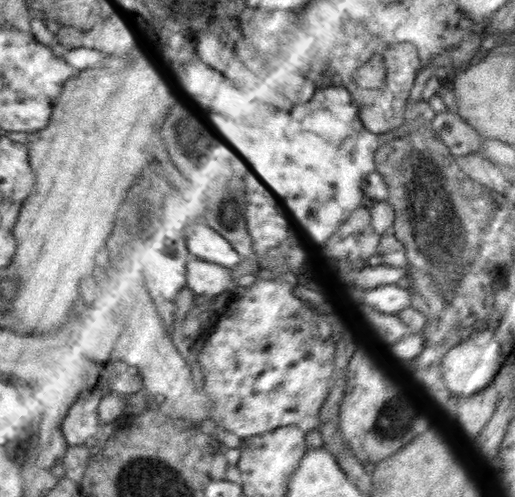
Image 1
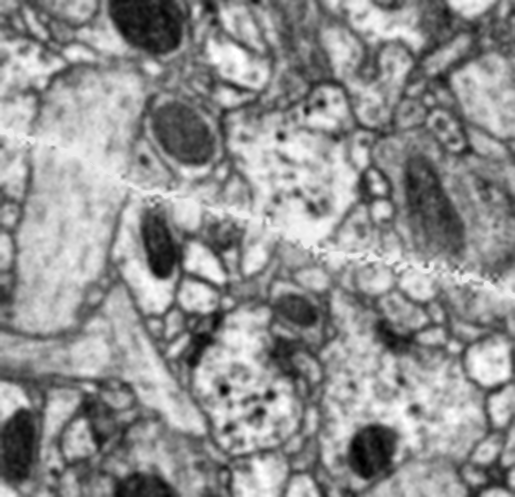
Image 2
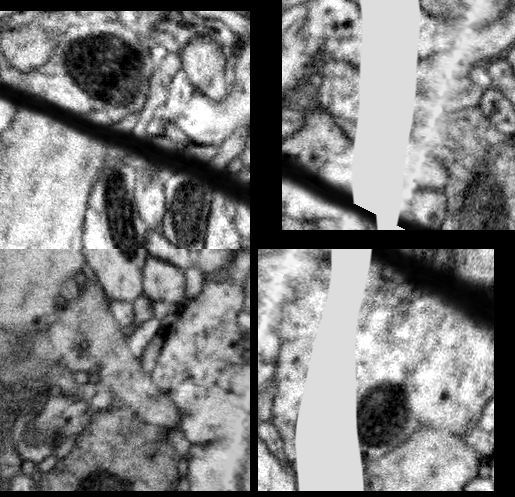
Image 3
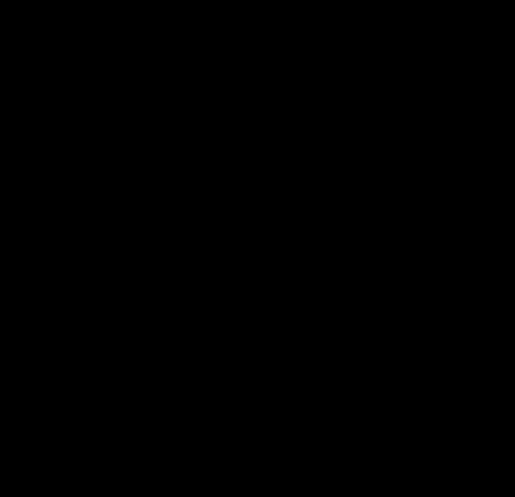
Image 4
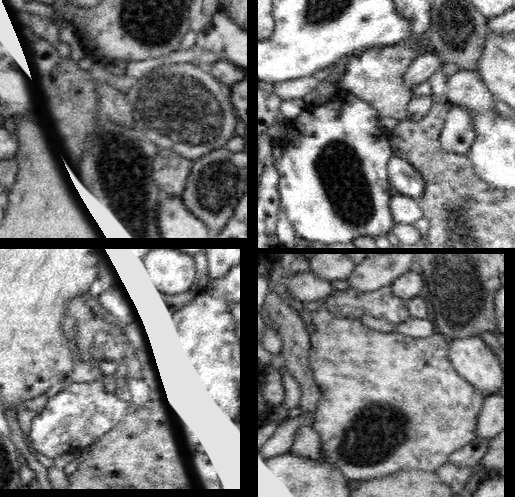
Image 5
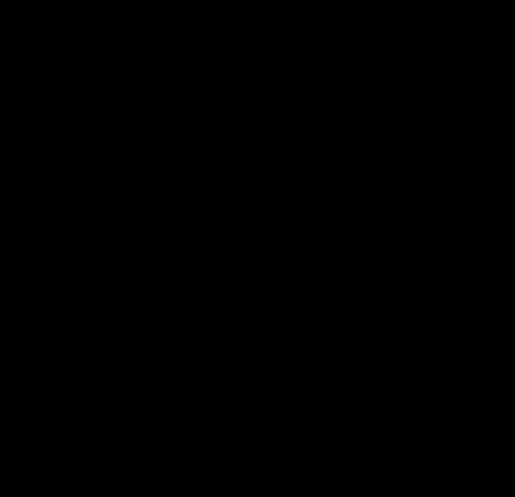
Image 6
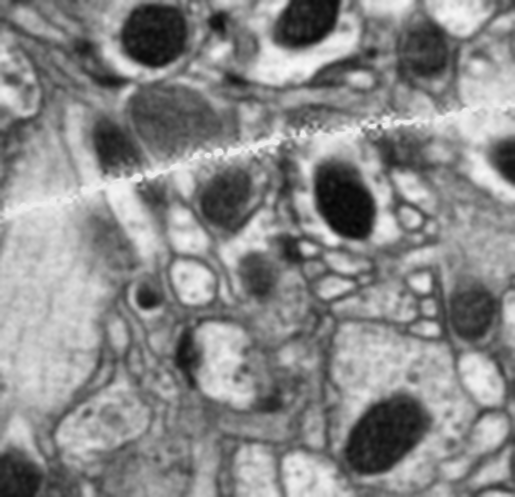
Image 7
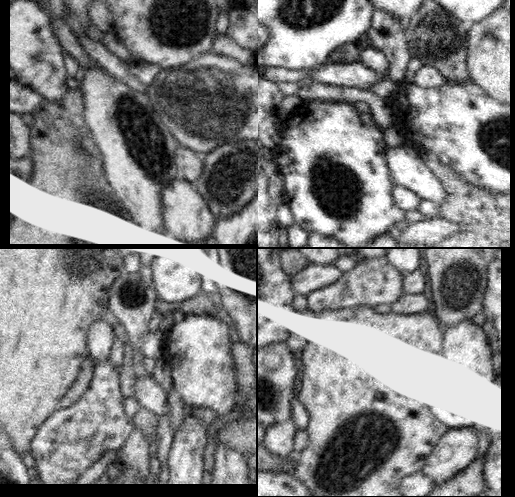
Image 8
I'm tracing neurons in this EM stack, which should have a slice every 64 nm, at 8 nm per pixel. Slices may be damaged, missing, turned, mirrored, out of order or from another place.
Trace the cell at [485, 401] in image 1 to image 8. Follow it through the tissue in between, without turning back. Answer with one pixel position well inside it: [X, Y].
[455, 451]

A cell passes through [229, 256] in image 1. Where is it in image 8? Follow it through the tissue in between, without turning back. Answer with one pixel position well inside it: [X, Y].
[184, 214]

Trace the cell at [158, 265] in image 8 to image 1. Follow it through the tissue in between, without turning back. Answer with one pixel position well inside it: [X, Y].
[206, 279]

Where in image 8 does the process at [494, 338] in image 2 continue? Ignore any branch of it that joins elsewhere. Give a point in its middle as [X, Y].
[467, 352]

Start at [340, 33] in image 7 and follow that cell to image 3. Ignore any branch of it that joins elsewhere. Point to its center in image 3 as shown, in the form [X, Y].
[294, 45]

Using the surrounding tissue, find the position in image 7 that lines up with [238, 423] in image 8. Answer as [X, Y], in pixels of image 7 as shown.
[259, 415]

